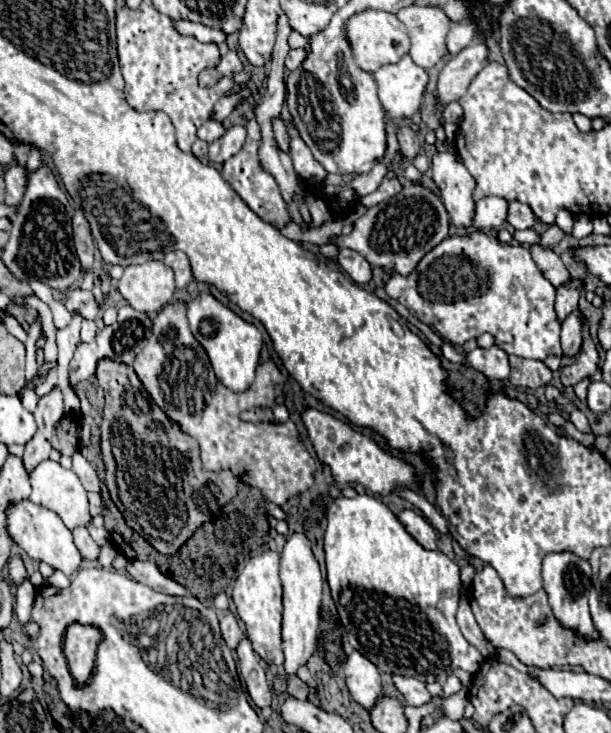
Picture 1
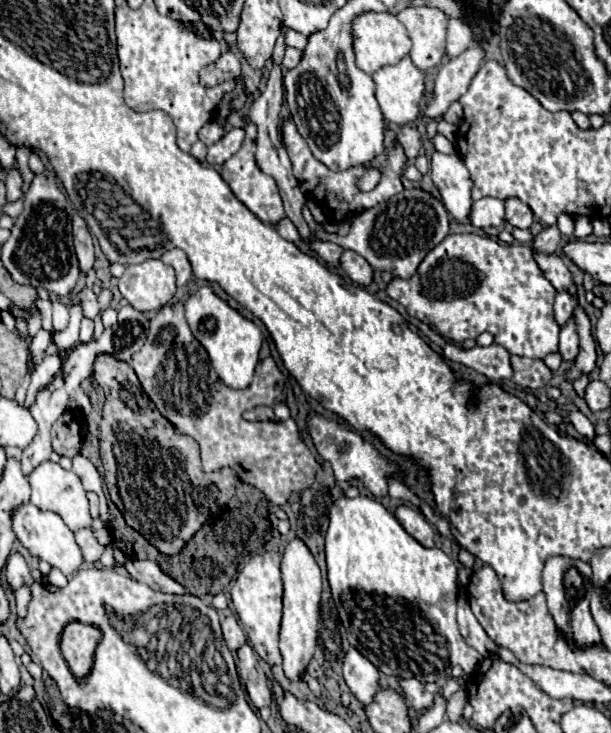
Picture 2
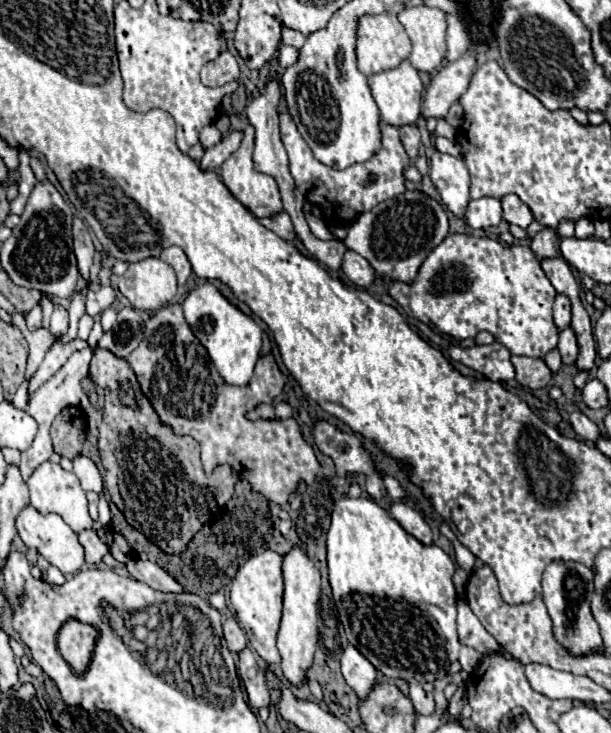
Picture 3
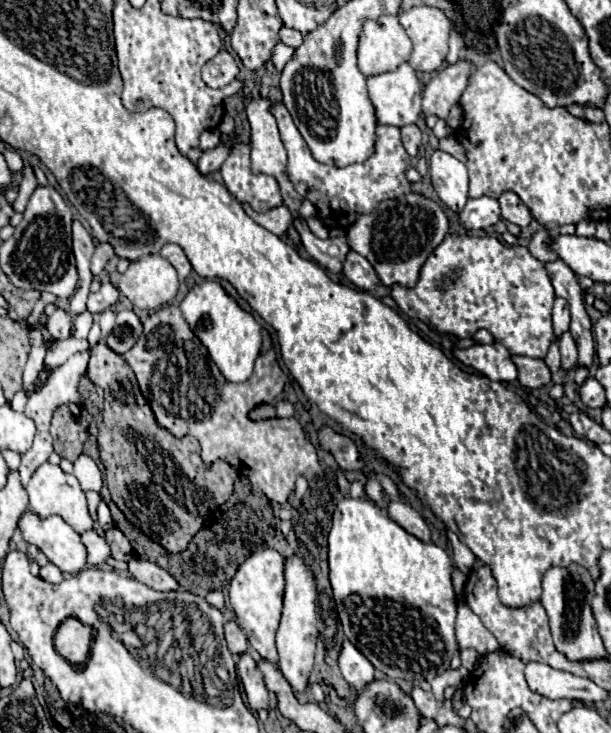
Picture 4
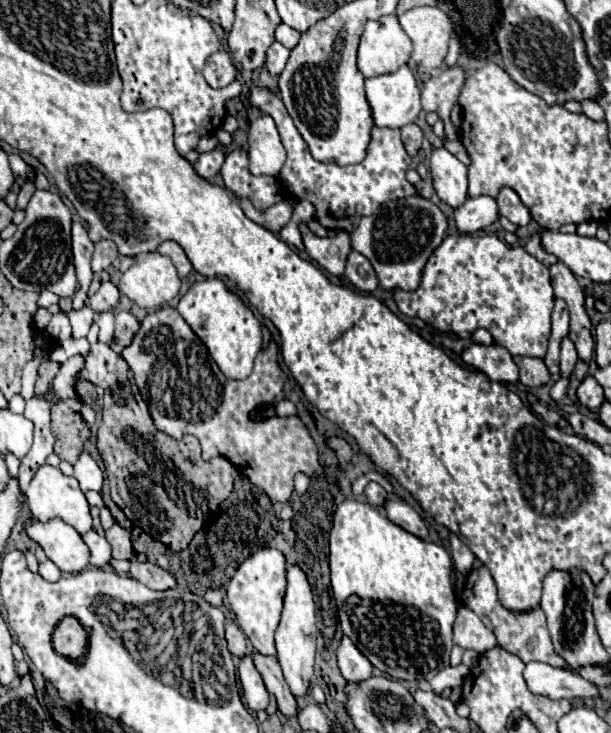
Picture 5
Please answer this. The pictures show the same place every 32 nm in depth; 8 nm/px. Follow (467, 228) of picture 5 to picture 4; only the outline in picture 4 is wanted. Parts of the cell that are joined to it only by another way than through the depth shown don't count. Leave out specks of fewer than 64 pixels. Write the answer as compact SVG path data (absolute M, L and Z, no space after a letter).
M482 196L470 198L466 206L458 212L458 222L466 230L484 230L500 220L500 206L496 198Z

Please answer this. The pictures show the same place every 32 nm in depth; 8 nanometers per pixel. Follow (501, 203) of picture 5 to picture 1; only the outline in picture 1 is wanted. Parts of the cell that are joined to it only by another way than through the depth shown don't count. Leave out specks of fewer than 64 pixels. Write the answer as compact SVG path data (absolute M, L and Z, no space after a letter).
M512 200L512 202L508 202L508 218L506 220L516 230L526 230L526 228L532 228L532 224L534 224L534 212L526 204Z

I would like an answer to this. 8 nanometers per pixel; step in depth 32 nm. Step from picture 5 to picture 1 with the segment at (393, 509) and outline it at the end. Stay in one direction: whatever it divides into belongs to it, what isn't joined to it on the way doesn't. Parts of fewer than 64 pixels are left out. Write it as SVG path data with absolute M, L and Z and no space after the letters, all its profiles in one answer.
M400 510L398 520L402 522L402 526L406 528L406 532L424 548L428 550L436 550L436 532L434 528L414 510Z

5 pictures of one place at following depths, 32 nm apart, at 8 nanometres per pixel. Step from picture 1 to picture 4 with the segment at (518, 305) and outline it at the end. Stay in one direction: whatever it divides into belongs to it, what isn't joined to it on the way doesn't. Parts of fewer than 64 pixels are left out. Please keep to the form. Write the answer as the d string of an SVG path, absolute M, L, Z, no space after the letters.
M448 234L442 244L428 256L416 288L392 286L392 298L398 308L422 322L434 326L438 332L454 334L456 338L470 338L476 330L486 328L496 342L504 344L510 354L544 358L552 342L552 304L554 288L550 276L542 262L538 262L528 248L508 246L494 236L468 236L468 234Z

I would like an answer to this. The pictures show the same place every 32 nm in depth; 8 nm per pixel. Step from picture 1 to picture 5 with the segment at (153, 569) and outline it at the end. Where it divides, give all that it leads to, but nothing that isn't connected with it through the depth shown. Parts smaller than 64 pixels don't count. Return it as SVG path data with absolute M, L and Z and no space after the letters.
M134 560L130 574L132 574L132 578L146 584L150 590L168 590L168 588L176 586L176 580L166 570L162 570L156 564L150 564L150 562L142 564L142 562Z

